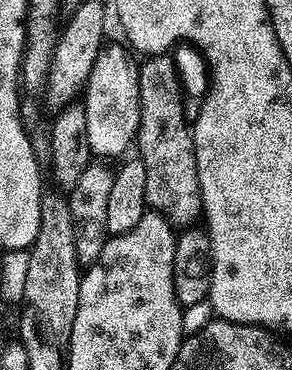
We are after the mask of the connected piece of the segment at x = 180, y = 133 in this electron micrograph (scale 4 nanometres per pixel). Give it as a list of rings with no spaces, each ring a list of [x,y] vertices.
[[[152,55],[147,58],[148,62],[140,65],[140,130],[136,132],[135,144],[140,145],[138,156],[146,167],[146,199],[149,210],[161,213],[174,227],[192,227],[201,220],[204,204],[200,198],[200,184],[198,183],[198,167],[196,166],[196,148],[192,142],[192,131],[190,128],[190,117],[184,114],[184,93],[180,90],[180,73],[176,65],[168,55]]]

